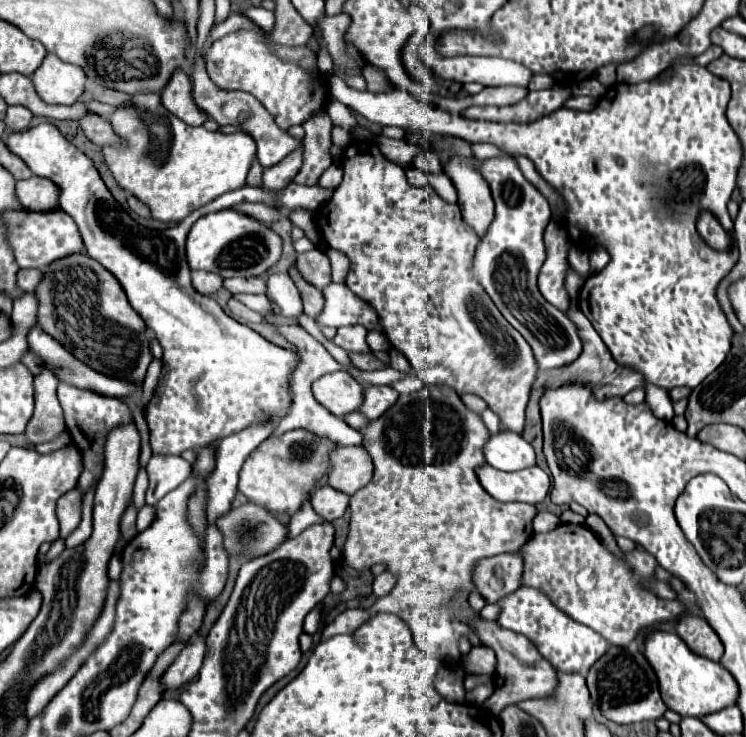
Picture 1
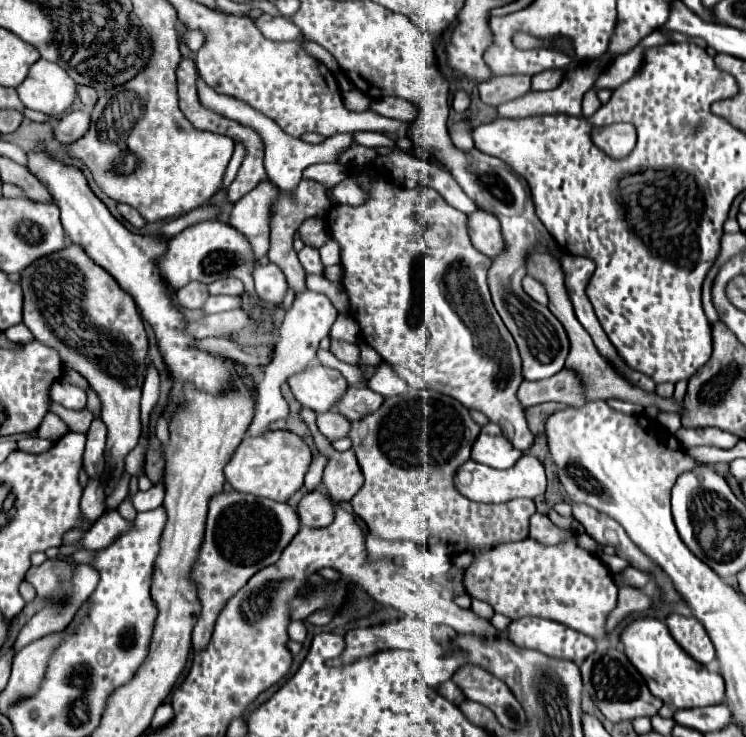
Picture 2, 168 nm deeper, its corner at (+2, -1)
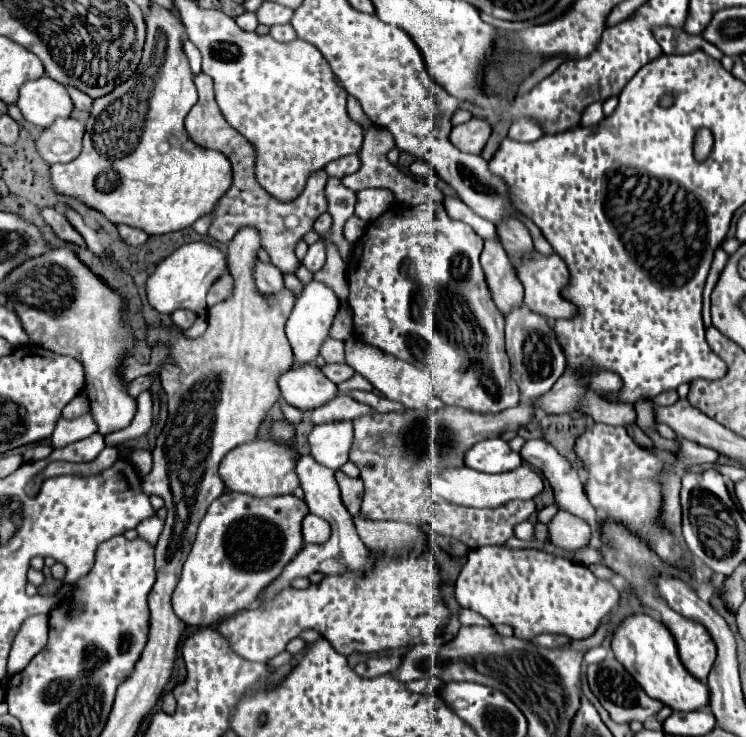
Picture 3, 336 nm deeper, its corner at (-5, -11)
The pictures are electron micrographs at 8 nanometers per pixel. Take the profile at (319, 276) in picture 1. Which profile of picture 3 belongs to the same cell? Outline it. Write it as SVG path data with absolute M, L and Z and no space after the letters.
M318 240L318 242L310 244L310 248L308 248L302 264L310 272L318 272L324 266L324 262L326 262L326 244L324 244L324 240Z

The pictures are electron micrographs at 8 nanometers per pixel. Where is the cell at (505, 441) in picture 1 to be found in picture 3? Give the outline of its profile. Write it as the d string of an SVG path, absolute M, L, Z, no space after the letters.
M494 438L474 444L466 452L464 464L478 472L508 472L518 468L522 464L522 458L508 446L506 440Z

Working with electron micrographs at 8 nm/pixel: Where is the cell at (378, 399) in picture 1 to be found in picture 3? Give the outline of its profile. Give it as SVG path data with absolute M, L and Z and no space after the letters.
M338 394L328 404L304 412L304 416L314 424L324 424L330 420L356 420L358 416L364 416L368 412L372 412L372 408L368 408L366 404L356 402L348 394Z

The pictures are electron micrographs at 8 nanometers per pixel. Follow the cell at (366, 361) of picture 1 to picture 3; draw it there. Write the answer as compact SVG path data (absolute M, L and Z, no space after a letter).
M328 338L322 346L320 346L320 356L332 364L332 362L344 362L344 342Z

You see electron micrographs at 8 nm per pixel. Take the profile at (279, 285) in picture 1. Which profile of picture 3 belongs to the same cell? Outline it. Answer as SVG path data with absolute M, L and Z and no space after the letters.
M256 260L256 264L252 266L252 276L254 276L254 282L262 294L280 292L280 288L284 288L282 272L270 262Z

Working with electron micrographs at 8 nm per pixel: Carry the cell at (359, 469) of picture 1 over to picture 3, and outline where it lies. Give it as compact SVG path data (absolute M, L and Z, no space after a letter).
M340 470L336 472L336 482L340 486L340 492L342 492L342 502L346 506L346 510L356 516L360 512L360 504L362 504L362 494L364 494L364 486L362 486L362 480L354 480L354 478L348 478L346 474L342 474Z

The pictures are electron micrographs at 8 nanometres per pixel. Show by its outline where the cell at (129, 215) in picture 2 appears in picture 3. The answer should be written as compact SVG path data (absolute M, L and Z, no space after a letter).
M118 226L118 234L128 246L142 246L148 240L144 232L140 232L138 228L128 228L128 226Z

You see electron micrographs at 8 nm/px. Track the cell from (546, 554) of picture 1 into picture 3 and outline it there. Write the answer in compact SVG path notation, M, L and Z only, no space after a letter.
M482 546L468 552L468 564L462 568L456 580L456 600L462 608L470 608L482 614L492 626L508 624L514 630L516 638L532 640L540 634L562 634L570 640L582 640L596 632L602 618L618 604L620 594L608 582L596 578L586 566L574 564L566 558L526 548L508 548L500 546Z

